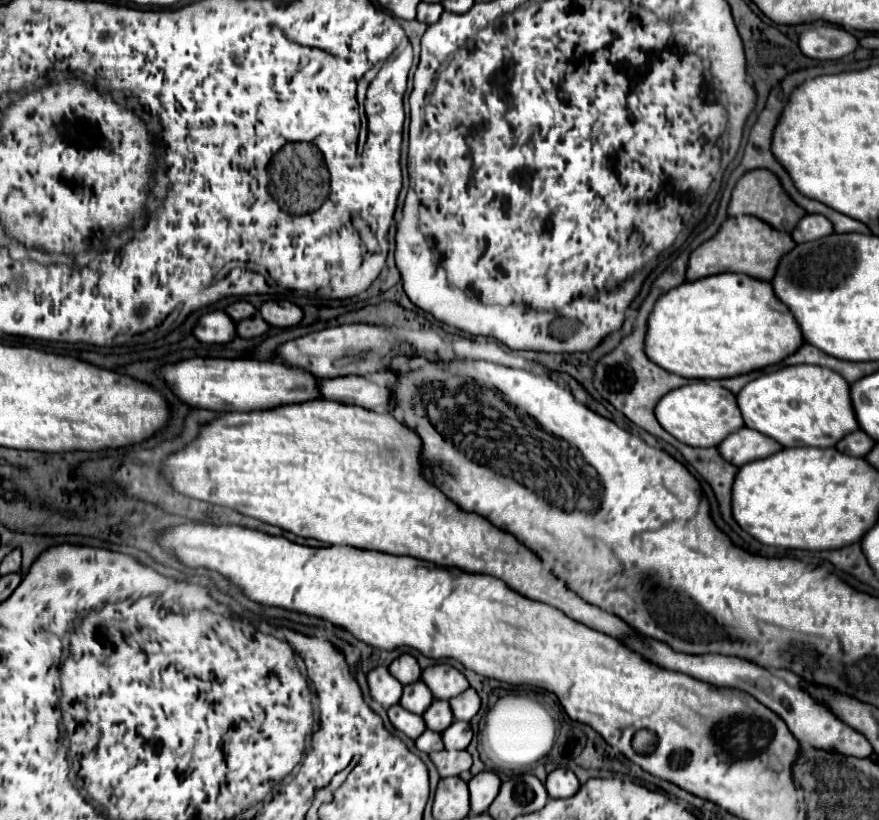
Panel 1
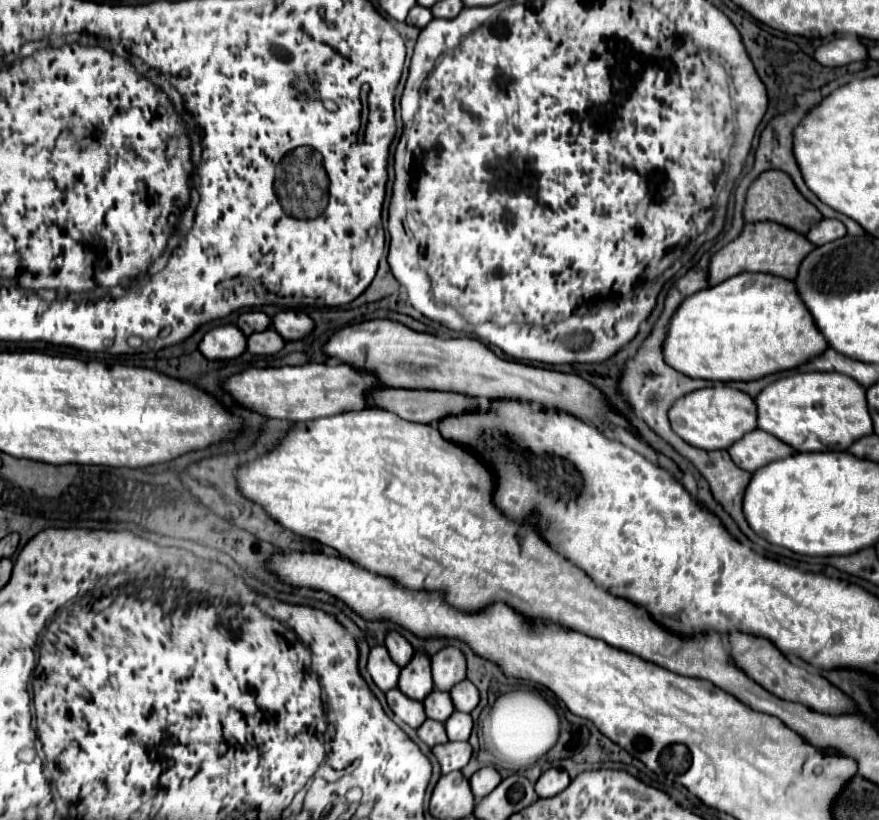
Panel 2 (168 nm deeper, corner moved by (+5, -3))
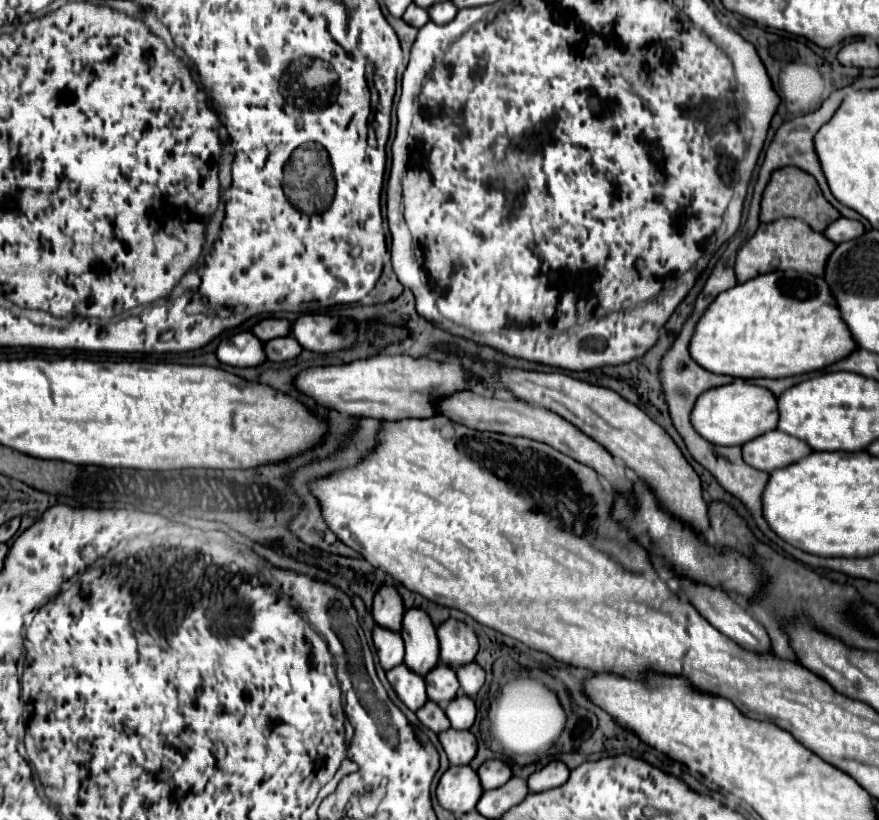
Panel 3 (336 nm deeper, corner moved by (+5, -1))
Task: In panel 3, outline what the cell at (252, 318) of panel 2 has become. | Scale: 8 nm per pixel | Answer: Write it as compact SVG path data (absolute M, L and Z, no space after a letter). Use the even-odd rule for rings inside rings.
M265 318L253 326L253 334L263 342L287 336L289 332L291 332L291 322L281 318Z

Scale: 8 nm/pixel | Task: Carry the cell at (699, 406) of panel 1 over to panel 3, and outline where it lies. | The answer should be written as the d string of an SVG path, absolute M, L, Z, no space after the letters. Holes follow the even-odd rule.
M735 380L727 386L719 386L713 388L709 392L705 392L695 408L693 408L693 416L691 416L691 424L693 428L711 444L717 446L743 446L749 440L775 430L779 422L779 408L777 408L777 396L763 388L763 386L753 386L753 384L745 384L743 380Z

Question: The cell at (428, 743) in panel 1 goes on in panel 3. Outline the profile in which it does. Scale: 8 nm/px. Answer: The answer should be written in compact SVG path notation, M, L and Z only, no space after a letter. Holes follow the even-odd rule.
M427 700L419 710L417 710L417 718L427 726L431 728L435 734L443 732L449 728L449 720L443 712L443 708L439 704L435 704L433 700Z

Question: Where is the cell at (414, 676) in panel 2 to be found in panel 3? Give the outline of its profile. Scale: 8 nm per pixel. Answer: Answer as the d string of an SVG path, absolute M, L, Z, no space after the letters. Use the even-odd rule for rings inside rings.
M411 608L403 616L401 638L405 642L405 664L425 676L439 662L437 630L425 610Z

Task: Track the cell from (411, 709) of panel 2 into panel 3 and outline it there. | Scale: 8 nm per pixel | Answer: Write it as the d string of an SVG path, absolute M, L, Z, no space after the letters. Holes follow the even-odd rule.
M397 664L395 668L391 668L387 672L387 680L391 682L391 686L395 688L397 696L405 702L407 708L411 708L413 712L417 708L421 708L427 700L427 694L425 694L425 680L423 676L411 672L407 668L407 664Z

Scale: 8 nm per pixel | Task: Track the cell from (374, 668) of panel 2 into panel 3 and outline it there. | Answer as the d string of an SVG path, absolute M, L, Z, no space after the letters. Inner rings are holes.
M375 626L373 628L373 644L377 648L379 662L385 670L403 662L405 650L403 650L403 638L399 636L399 632L389 632L389 628Z

